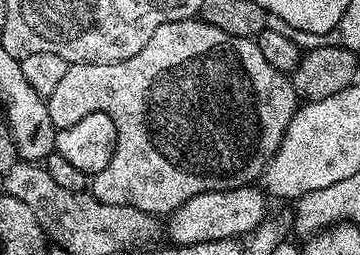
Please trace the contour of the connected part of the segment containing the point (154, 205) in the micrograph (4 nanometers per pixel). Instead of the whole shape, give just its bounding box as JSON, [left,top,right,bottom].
[45,19,301,215]

